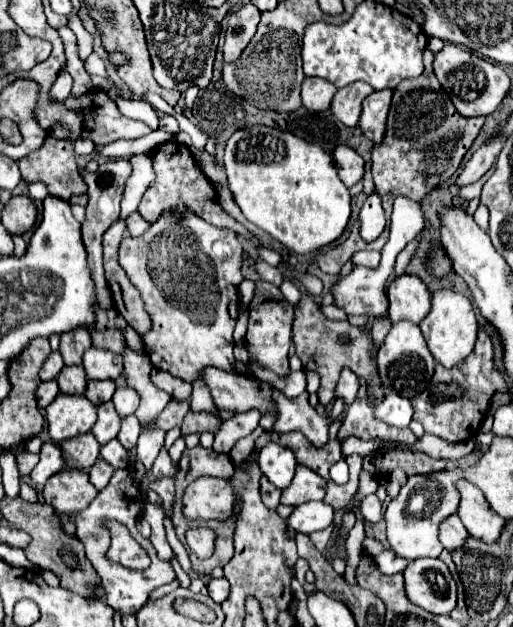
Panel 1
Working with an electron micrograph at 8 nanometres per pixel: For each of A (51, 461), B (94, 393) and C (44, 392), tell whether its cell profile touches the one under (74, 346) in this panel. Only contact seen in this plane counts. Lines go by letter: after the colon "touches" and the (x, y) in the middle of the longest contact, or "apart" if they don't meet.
A: apart
B: apart
C: apart

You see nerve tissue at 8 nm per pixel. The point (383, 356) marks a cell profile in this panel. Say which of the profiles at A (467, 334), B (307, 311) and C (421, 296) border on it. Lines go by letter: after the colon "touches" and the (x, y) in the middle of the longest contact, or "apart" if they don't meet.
A: touches (426, 343)
B: touches (377, 374)
C: touches (406, 319)

